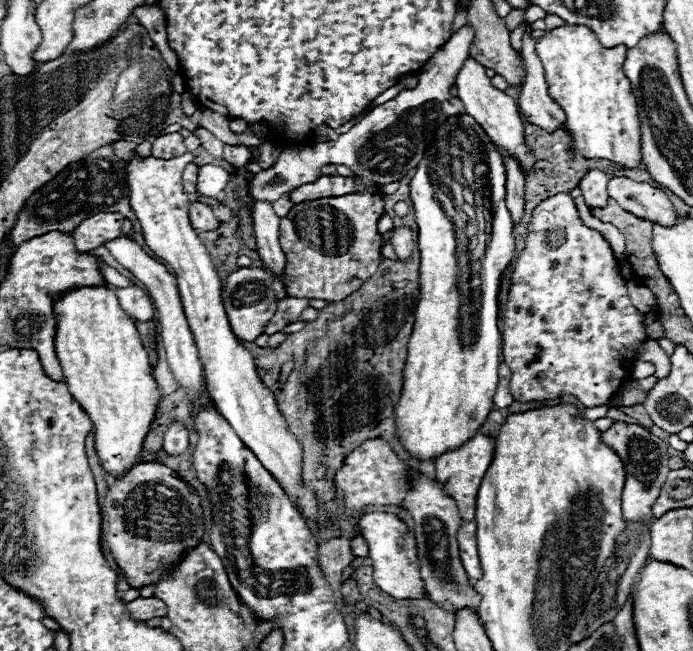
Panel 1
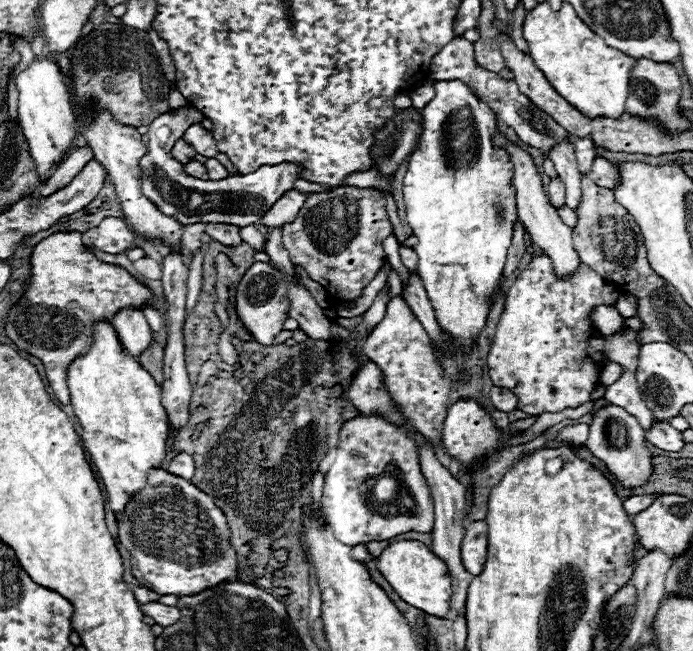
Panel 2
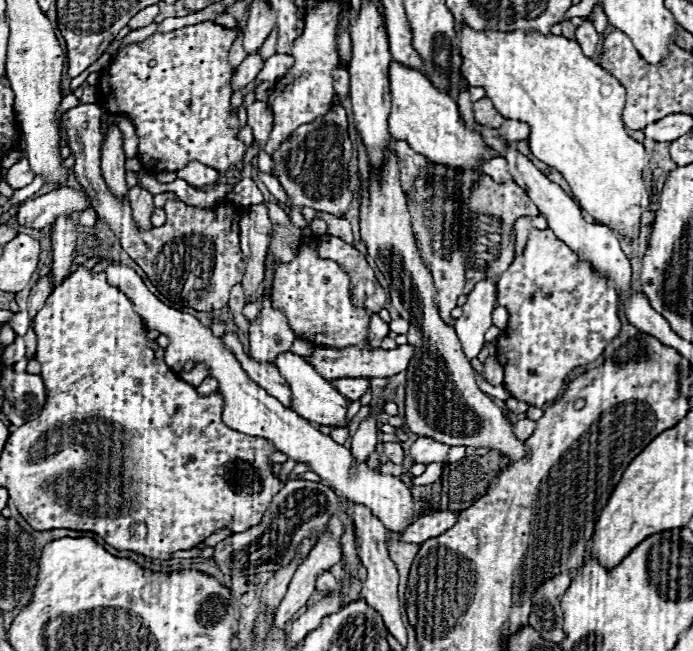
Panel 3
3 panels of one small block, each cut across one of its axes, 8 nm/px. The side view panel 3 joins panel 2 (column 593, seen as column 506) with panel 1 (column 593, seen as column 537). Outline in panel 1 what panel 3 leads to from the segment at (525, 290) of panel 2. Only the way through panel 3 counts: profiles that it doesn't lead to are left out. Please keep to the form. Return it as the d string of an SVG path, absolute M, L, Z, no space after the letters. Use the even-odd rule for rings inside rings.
M556 194L550 196L546 200L542 200L536 210L530 216L528 222L528 236L526 236L526 248L520 252L520 256L516 258L514 266L512 266L512 286L508 292L508 302L506 302L506 310L502 310L501 319L502 327L502 362L510 368L512 376L510 376L510 392L514 396L514 400L518 402L546 402L546 400L560 400L566 394L574 396L580 404L584 406L602 406L606 404L612 394L620 388L622 380L630 374L632 364L636 362L636 348L640 344L642 338L646 338L644 332L644 318L642 312L638 308L632 306L628 292L626 292L626 284L622 282L620 274L618 274L618 262L614 258L614 252L610 250L610 244L604 240L604 236L598 230L592 230L588 226L584 226L584 222L578 216L578 210L570 198L570 194Z

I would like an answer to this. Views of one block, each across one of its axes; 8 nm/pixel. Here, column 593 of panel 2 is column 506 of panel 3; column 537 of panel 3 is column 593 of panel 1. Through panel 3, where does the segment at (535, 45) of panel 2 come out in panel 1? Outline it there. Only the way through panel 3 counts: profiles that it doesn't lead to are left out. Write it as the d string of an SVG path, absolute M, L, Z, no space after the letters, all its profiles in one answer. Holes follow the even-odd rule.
M558 26L554 30L546 30L544 36L536 42L536 54L544 66L544 76L548 84L548 94L560 104L566 114L568 134L574 136L576 146L582 150L586 158L606 158L618 162L626 168L640 166L640 122L636 114L636 100L632 96L630 80L626 78L622 64L628 48L624 44L614 48L604 48L596 34L586 26Z

